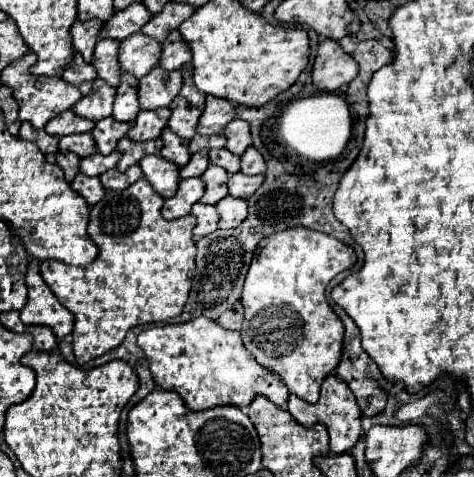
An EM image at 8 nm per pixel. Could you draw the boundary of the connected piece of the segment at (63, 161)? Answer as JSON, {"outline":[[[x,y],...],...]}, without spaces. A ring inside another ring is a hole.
{"outline":[[[57,153],[57,163],[65,171],[67,183],[71,183],[73,177],[79,173],[79,161],[81,161],[81,157],[75,153]]]}

